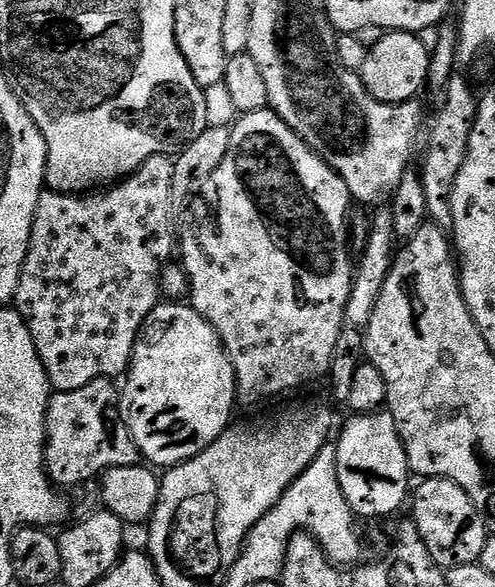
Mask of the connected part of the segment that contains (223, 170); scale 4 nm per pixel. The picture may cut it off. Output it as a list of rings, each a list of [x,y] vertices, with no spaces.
[[[270,109],[246,112],[231,127],[229,153],[225,153],[225,161],[221,161],[221,165],[217,165],[211,175],[210,187],[211,199],[215,202],[215,227],[203,227],[196,235],[187,235],[184,239],[182,236],[181,239],[183,267],[187,270],[188,281],[191,282],[189,303],[197,313],[201,313],[201,317],[205,317],[205,321],[209,321],[209,325],[213,325],[213,329],[221,337],[235,370],[238,402],[242,406],[244,403],[245,406],[251,407],[262,399],[271,399],[274,395],[295,391],[306,383],[315,383],[331,370],[333,349],[337,346],[337,336],[341,334],[345,301],[349,301],[353,278],[353,255],[351,259],[351,251],[347,248],[347,214],[350,213],[351,207],[353,208],[353,200],[339,174],[324,159],[320,159],[319,154],[300,135],[293,133],[293,129],[289,129],[289,125],[285,125],[285,121],[281,121],[281,117],[277,117]]]

